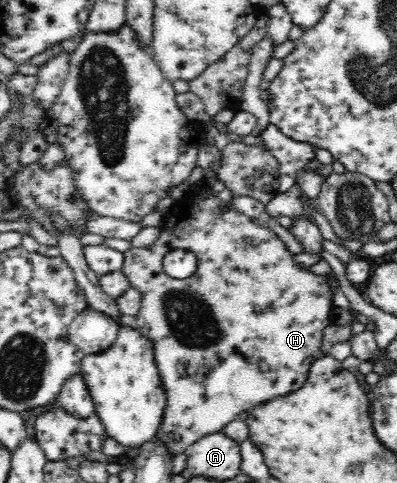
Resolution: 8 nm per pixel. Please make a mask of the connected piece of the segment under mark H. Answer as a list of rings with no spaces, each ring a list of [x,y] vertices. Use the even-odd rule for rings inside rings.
[[[193,189],[187,197],[178,203],[176,209],[165,216],[164,222],[160,226],[160,237],[153,249],[147,250],[132,246],[127,252],[122,253],[124,255],[122,272],[127,276],[131,286],[143,292],[141,309],[136,316],[131,318],[133,327],[139,330],[141,336],[152,343],[154,362],[159,370],[159,377],[166,395],[164,418],[153,440],[158,441],[168,451],[168,455],[173,458],[181,455],[181,453],[187,453],[188,447],[191,447],[196,440],[206,435],[219,433],[227,423],[238,419],[239,413],[247,412],[258,404],[265,403],[268,399],[287,395],[295,388],[301,387],[307,379],[311,363],[318,357],[325,355],[320,350],[318,341],[323,329],[332,325],[329,312],[335,305],[331,303],[330,289],[324,276],[311,274],[311,272],[304,270],[304,266],[297,264],[291,258],[292,253],[285,248],[285,244],[271,230],[265,230],[265,228],[251,222],[249,217],[232,208],[231,204],[230,210],[227,212],[219,210],[220,202],[217,195],[212,196],[209,190],[195,191]],[[177,248],[189,250],[197,256],[197,269],[191,277],[173,279],[167,275],[162,266],[165,254]]]

